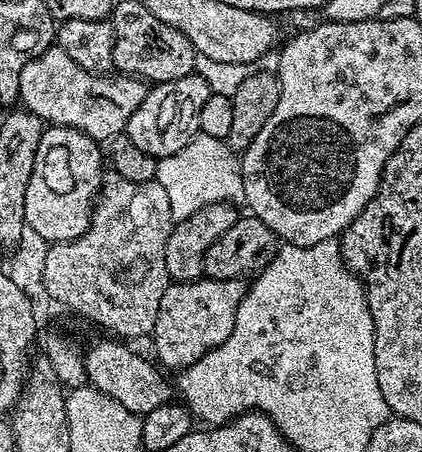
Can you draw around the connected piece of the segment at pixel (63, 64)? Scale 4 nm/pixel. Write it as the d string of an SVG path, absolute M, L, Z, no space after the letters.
M50 47L46 53L32 57L27 63L27 67L23 69L23 79L19 81L19 91L20 104L28 112L41 118L42 122L63 129L78 129L80 133L86 133L92 141L108 143L124 134L131 115L135 115L139 103L143 103L147 85L139 77L88 73L86 69L79 67L79 63L75 63L75 59L71 59L71 55L56 47Z

